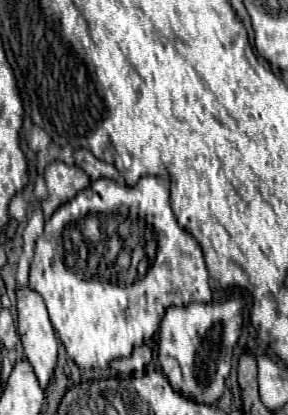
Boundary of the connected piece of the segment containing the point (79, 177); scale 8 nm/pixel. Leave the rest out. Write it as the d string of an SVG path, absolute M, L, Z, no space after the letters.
M53 162L45 170L45 182L47 182L47 198L41 202L45 218L49 218L59 206L73 200L77 192L87 188L91 184L85 170L79 166Z

